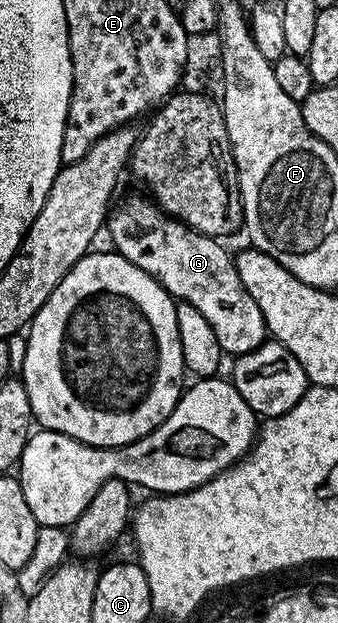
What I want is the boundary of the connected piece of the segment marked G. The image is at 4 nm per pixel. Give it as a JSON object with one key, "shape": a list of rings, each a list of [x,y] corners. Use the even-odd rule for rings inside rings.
{"shape":[[[133,194],[121,207],[114,209],[107,219],[107,234],[113,237],[116,253],[131,264],[143,268],[167,293],[184,305],[195,308],[215,332],[219,348],[230,356],[238,356],[259,348],[267,341],[263,312],[251,300],[251,292],[239,280],[237,263],[221,247],[218,239],[186,226],[169,217],[152,197]]]}

